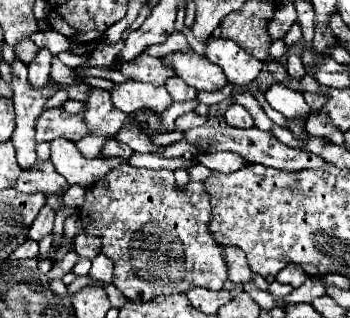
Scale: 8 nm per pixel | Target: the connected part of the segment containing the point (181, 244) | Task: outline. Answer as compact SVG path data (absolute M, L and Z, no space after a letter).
M120 165L104 179L86 189L86 201L80 207L84 233L100 237L102 253L114 261L114 285L130 301L150 301L158 295L184 293L190 287L222 289L228 279L228 267L222 259L222 247L210 235L210 195L204 181L190 181L184 189L176 185L172 169L136 169Z

